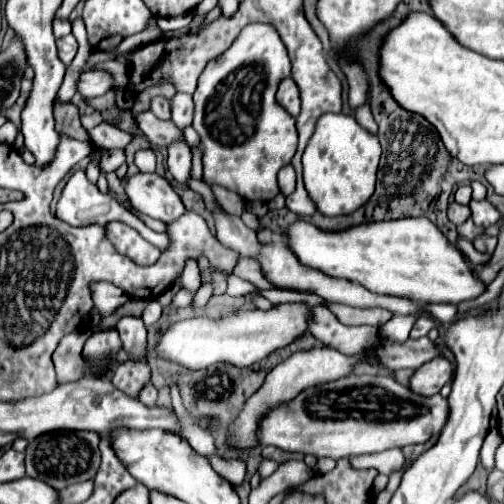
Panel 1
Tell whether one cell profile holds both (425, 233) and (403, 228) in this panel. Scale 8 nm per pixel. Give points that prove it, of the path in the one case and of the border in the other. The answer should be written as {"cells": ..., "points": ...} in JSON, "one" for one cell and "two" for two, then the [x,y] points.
{"cells":"one","points":[[414,230]]}

